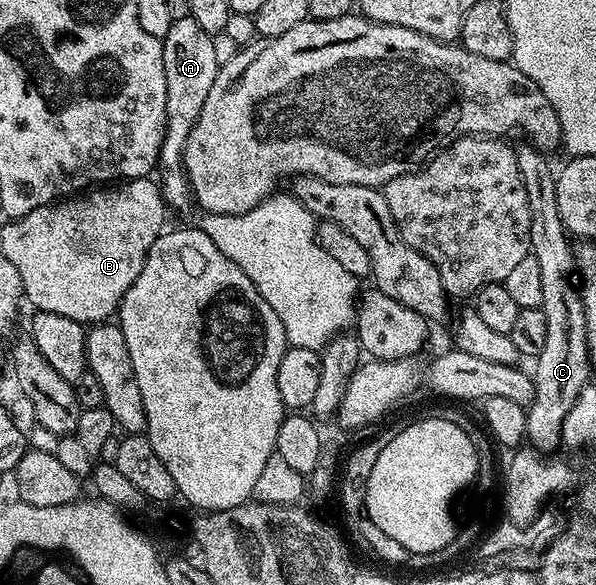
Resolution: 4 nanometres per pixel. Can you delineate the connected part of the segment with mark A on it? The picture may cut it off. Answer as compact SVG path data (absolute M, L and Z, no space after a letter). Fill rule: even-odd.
M191 17L171 23L169 32L162 38L163 63L165 64L165 136L161 140L161 152L157 163L157 181L163 192L163 201L172 211L192 209L193 195L187 173L183 171L185 140L205 108L205 100L217 80L221 60L213 49L215 39L197 20Z

